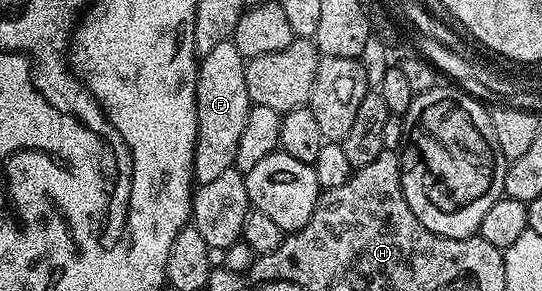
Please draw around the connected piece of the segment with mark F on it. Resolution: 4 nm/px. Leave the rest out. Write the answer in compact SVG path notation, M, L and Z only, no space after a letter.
M233 40L219 43L201 54L196 79L196 119L198 134L194 144L194 180L198 185L212 183L223 171L234 168L236 147L248 120L250 96L246 86L247 58L240 55Z

